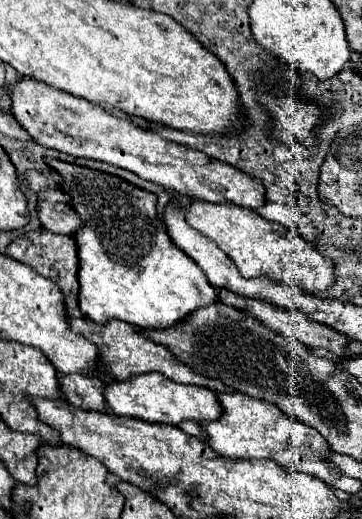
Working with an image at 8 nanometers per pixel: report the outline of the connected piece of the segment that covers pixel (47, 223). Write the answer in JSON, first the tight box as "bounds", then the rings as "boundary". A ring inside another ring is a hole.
{"bounds":[38,200,82,236],"boundary":[[[40,200],[38,202],[38,218],[42,222],[42,228],[54,232],[54,234],[66,234],[74,236],[78,228],[82,228],[82,218],[74,208],[60,204],[60,202],[50,202],[50,200]]]}

